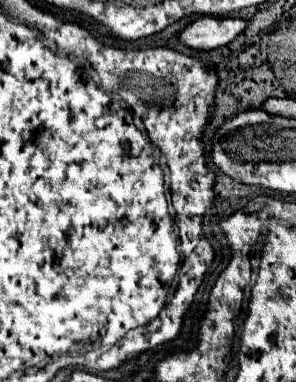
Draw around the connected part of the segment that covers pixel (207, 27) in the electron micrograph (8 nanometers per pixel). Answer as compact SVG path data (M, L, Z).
M201 17L177 33L177 41L195 51L213 51L231 43L245 29L243 19Z

